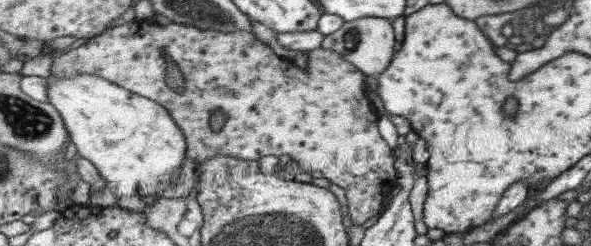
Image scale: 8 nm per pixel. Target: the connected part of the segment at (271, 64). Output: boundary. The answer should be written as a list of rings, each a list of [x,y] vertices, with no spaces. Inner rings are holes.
[[[134,19],[106,30],[104,34],[75,49],[56,54],[51,61],[52,73],[58,77],[88,73],[100,75],[168,109],[170,116],[185,133],[189,151],[178,179],[168,189],[157,191],[158,196],[195,195],[200,182],[199,164],[219,153],[254,160],[266,155],[286,156],[297,161],[309,174],[321,172],[326,180],[344,189],[348,214],[356,225],[362,225],[378,215],[386,196],[399,185],[398,171],[392,156],[394,151],[378,131],[380,115],[374,111],[372,99],[366,90],[366,74],[333,49],[320,47],[309,51],[308,64],[301,70],[290,59],[276,55],[272,47],[260,42],[250,31],[241,29],[236,33],[226,33],[183,23],[160,25],[148,19]],[[216,111],[220,111],[226,119],[220,131],[214,131],[212,127],[212,117]]]

